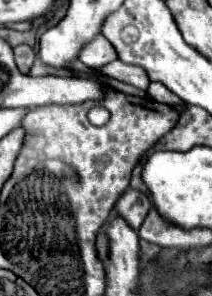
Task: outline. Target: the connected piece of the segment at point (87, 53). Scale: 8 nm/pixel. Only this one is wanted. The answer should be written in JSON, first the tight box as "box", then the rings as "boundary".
{"box":[78,35,118,67],"boundary":[[[96,35],[92,41],[88,41],[80,49],[78,59],[84,65],[88,65],[88,67],[100,67],[100,65],[106,65],[106,63],[116,61],[118,59],[118,53],[116,53],[116,49],[102,35]]]}

